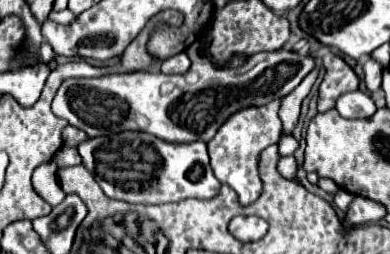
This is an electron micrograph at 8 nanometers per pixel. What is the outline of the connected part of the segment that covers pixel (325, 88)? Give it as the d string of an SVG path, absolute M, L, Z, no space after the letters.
M325 54L323 66L327 74L319 86L319 102L317 102L319 112L331 110L341 94L359 88L359 76L339 54Z

